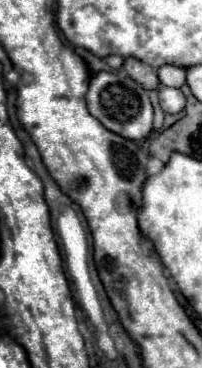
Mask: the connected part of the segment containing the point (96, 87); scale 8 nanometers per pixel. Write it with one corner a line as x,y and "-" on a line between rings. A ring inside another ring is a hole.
97,72
91,76
91,84
87,90
89,112
111,132
129,138
129,140
145,140
153,130
153,106
143,86
139,86
125,72

